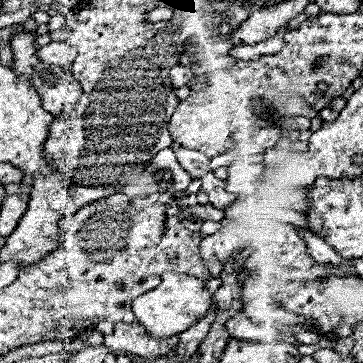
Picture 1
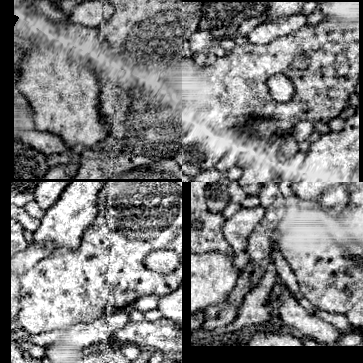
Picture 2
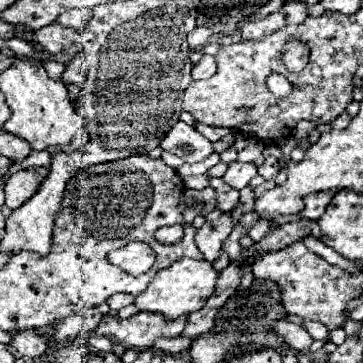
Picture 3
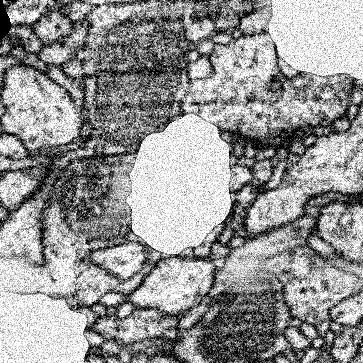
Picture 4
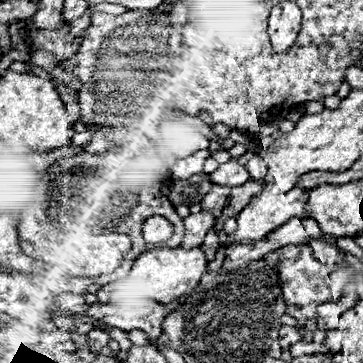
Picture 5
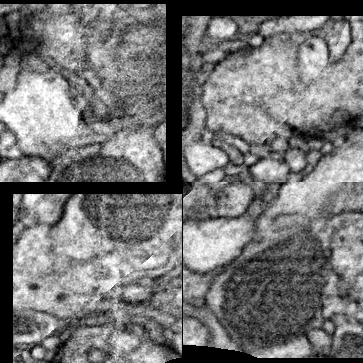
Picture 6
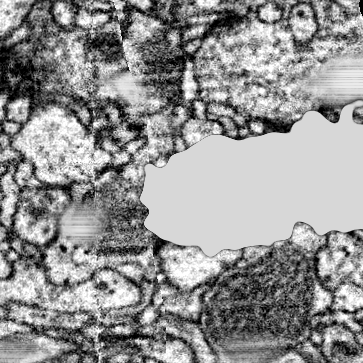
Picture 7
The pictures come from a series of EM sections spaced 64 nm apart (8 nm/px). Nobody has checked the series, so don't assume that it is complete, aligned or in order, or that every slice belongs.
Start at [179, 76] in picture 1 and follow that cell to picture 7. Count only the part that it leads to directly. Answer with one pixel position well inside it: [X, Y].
[205, 0]

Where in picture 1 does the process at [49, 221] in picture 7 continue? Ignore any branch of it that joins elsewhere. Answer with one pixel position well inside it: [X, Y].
[15, 206]

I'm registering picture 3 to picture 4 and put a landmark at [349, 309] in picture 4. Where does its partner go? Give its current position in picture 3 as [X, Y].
[355, 308]

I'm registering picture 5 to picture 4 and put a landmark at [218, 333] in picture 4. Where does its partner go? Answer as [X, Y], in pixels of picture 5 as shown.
[206, 326]

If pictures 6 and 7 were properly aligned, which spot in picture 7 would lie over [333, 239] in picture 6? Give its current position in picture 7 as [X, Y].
[314, 249]

